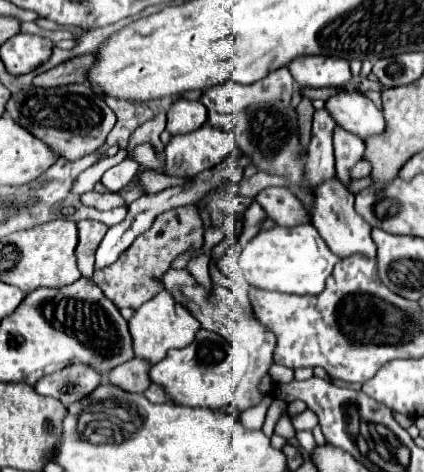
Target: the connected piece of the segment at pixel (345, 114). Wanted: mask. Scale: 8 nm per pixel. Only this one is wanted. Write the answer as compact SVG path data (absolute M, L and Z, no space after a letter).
M336 92L326 100L328 114L336 120L338 126L346 128L352 134L368 138L384 130L384 116L370 98L360 92Z

